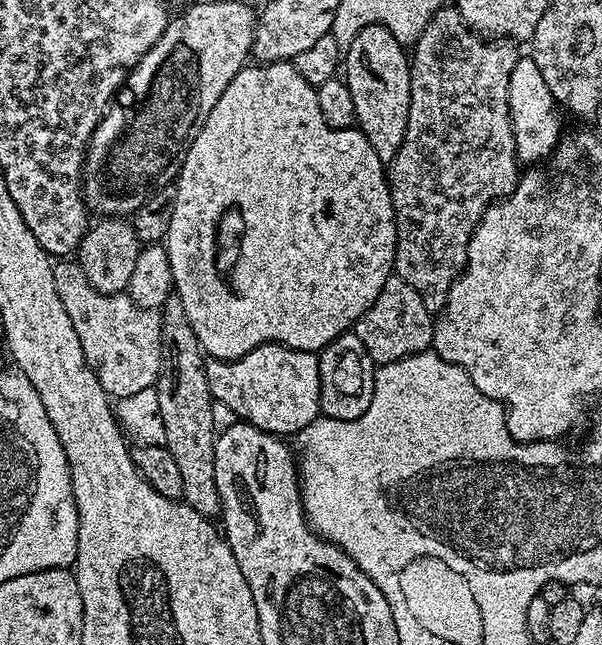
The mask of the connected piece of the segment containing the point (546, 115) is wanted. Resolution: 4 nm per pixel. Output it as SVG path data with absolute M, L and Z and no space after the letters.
M521 55L514 66L514 74L510 74L510 118L516 159L521 165L539 165L556 151L556 146L562 139L560 115L561 109L554 94L550 94L550 86L546 86L546 78L542 78L542 70L538 70L531 55Z

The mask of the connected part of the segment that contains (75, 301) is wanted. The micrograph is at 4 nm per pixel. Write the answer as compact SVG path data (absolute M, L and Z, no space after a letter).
M57 259L52 269L58 298L62 298L62 306L70 322L74 322L78 342L82 342L82 354L86 354L86 362L94 370L98 382L102 382L102 390L106 390L109 397L119 398L152 388L160 377L164 361L160 312L138 306L126 294L102 294L94 290L90 278L82 274L79 259Z

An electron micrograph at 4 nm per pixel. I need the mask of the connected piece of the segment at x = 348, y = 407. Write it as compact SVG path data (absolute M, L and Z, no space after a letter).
M349 330L342 333L338 338L334 338L334 342L330 342L319 353L320 357L320 411L329 420L353 420L358 418L363 412L370 406L370 398L372 397L372 391L374 390L374 378L376 377L377 365L372 363L370 354L366 354L366 346L362 346L362 338L356 336L355 331Z

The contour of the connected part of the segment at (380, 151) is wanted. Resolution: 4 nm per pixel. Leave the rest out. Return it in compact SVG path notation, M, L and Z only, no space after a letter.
M367 24L350 42L350 46L342 56L343 80L350 86L350 94L354 97L354 114L360 133L374 146L374 154L385 162L390 162L394 154L398 154L398 146L402 146L402 138L406 134L406 122L410 114L410 74L412 66L405 45L400 44L381 24Z

